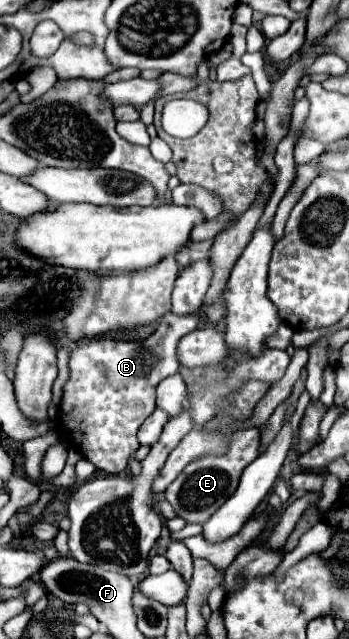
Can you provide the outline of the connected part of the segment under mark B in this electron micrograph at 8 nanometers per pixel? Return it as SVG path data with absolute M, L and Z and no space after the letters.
M165 313L163 319L161 319L161 323L159 323L159 327L155 329L155 333L151 333L151 335L149 335L147 339L143 339L143 341L117 341L117 339L109 339L109 337L95 337L95 339L87 339L83 345L75 347L75 349L71 351L71 357L69 357L69 379L67 379L65 385L63 385L63 399L61 399L61 407L59 407L57 435L59 435L65 443L69 443L69 445L73 445L77 451L81 451L81 455L83 455L87 461L91 461L98 470L106 474L119 475L119 473L127 467L127 461L129 461L131 453L139 449L137 429L139 429L141 423L155 411L155 387L157 387L157 383L163 381L163 377L175 375L175 373L179 371L179 363L177 363L177 357L175 357L179 339L181 339L183 335L187 335L189 331L197 329L199 317L201 317L201 313L199 313L197 317L175 317L173 313Z

